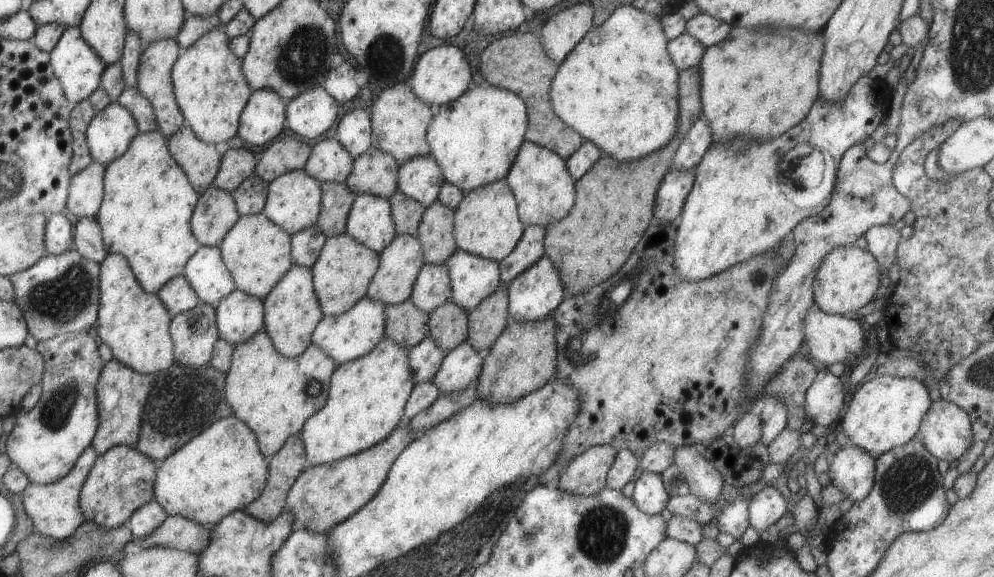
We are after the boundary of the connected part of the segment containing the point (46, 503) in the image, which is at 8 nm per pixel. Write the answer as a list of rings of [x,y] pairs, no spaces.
[[[90,446],[87,450],[84,450],[84,453],[78,458],[67,476],[57,482],[46,485],[31,483],[22,492],[24,509],[32,519],[34,533],[44,534],[44,536],[54,538],[54,540],[65,540],[70,538],[85,522],[84,514],[80,510],[80,494],[82,486],[86,482],[86,478],[88,478],[88,474],[90,474],[90,470],[92,470],[92,466],[94,466],[98,456],[96,450]]]

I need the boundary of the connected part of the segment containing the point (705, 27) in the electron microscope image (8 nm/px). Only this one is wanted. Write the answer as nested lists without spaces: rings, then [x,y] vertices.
[[[700,13],[687,22],[687,33],[705,48],[720,44],[730,34],[730,26],[710,14]]]

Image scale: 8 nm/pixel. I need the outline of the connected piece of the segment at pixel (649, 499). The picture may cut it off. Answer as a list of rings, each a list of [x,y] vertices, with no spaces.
[[[643,471],[640,473],[638,480],[634,480],[633,502],[641,512],[648,515],[661,514],[671,500],[662,476]]]

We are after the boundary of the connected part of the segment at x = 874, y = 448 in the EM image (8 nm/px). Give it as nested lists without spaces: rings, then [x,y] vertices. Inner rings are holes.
[[[879,376],[854,390],[854,398],[848,406],[848,412],[837,427],[848,436],[851,444],[878,459],[887,451],[907,444],[918,434],[922,418],[932,404],[929,389],[924,381],[908,376]]]

